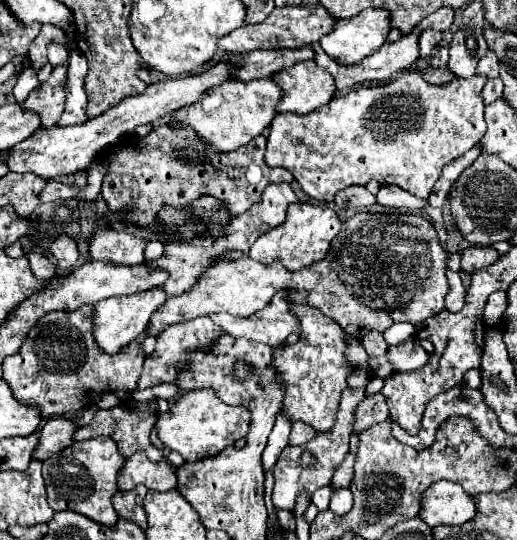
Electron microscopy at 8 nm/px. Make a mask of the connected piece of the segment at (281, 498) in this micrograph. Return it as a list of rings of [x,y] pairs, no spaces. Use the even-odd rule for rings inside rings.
[[[347,387],[343,391],[343,397],[341,397],[341,407],[339,407],[339,413],[337,413],[337,421],[333,425],[333,429],[329,431],[323,431],[323,433],[317,433],[315,439],[312,440],[312,446],[305,445],[293,446],[287,445],[283,449],[283,453],[279,455],[279,461],[273,469],[273,475],[275,475],[275,487],[273,487],[273,505],[277,509],[287,509],[287,511],[295,511],[295,503],[297,503],[297,493],[299,491],[307,491],[309,495],[319,489],[319,487],[325,487],[331,483],[331,477],[335,473],[335,469],[343,463],[345,455],[349,453],[349,435],[353,431],[353,423],[355,423],[355,409],[357,409],[357,403],[361,403],[365,399],[365,389],[351,389]],[[307,450],[312,452],[316,457],[315,465],[311,469],[301,469],[299,467],[299,455],[303,451]]]

